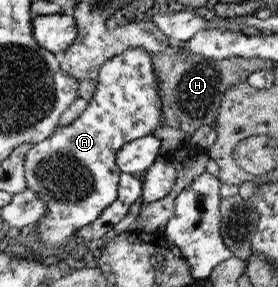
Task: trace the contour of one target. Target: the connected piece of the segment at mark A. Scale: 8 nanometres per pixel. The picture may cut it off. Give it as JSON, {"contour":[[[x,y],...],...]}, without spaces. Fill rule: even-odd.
{"contour":[[[131,47],[126,51],[122,51],[120,55],[112,57],[112,59],[107,59],[107,62],[100,68],[97,81],[97,88],[94,95],[91,97],[89,104],[84,110],[84,112],[68,127],[58,127],[57,130],[40,143],[33,144],[33,149],[29,151],[27,157],[25,158],[25,175],[27,177],[28,189],[33,189],[36,195],[40,196],[44,202],[46,202],[47,208],[45,209],[45,214],[39,219],[40,225],[35,233],[38,237],[46,243],[46,245],[54,245],[54,247],[66,247],[66,244],[75,233],[82,229],[84,226],[90,225],[92,222],[96,221],[101,213],[112,203],[120,193],[120,168],[116,165],[116,153],[125,146],[128,142],[132,142],[135,139],[152,134],[156,127],[162,127],[162,114],[161,114],[161,102],[158,97],[158,86],[156,74],[154,74],[154,68],[152,67],[152,60],[150,58],[150,53],[147,49],[143,47]]]}

